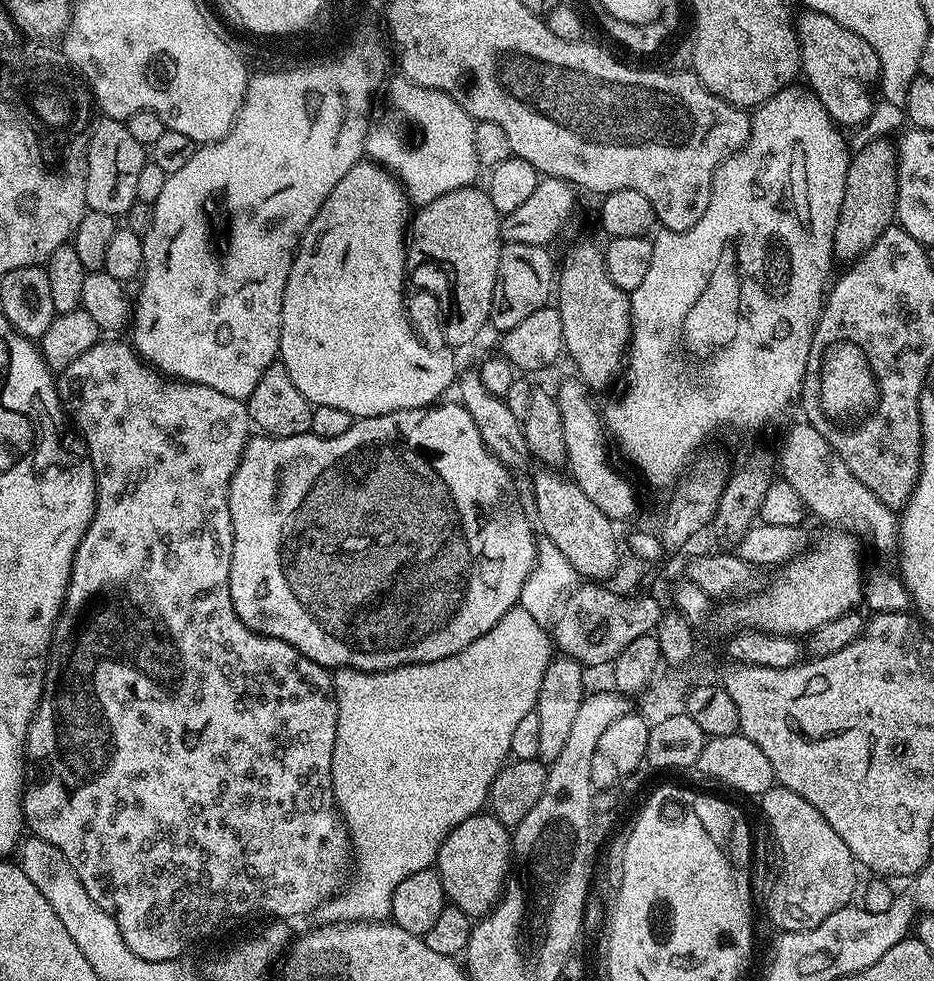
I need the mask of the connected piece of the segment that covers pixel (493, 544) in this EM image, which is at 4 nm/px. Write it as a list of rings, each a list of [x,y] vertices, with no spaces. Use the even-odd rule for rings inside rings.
[[[458,402],[444,403],[356,418],[350,430],[338,434],[338,438],[318,438],[311,434],[278,438],[256,434],[249,439],[228,495],[234,526],[230,598],[245,626],[293,644],[303,656],[329,670],[357,668],[359,672],[389,672],[407,664],[438,662],[466,650],[470,642],[482,638],[511,608],[519,605],[522,586],[536,564],[538,545],[533,521],[530,516],[528,521],[524,513],[520,492],[508,473],[509,465],[503,464],[485,446],[478,426],[474,426],[474,418]]]

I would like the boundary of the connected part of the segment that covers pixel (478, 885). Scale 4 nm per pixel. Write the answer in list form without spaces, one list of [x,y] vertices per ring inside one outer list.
[[[491,814],[466,818],[442,842],[434,868],[440,873],[445,897],[451,903],[457,904],[469,918],[485,915],[499,900],[510,872],[509,829]]]

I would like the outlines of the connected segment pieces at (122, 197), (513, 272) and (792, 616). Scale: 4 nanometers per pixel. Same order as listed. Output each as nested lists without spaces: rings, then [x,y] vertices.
[[[101,119],[101,124],[97,123],[91,129],[88,140],[88,173],[86,174],[86,205],[93,212],[110,214],[120,218],[130,210],[130,206],[136,200],[136,191],[138,190],[138,173],[141,172],[142,166],[146,162],[145,145],[134,142],[133,136],[130,135],[127,123],[119,120]]]
[[[505,243],[500,249],[500,257],[498,258],[498,278],[494,286],[494,302],[490,310],[491,327],[496,327],[500,334],[510,331],[514,326],[518,326],[518,322],[522,322],[525,318],[530,318],[530,314],[534,314],[534,310],[545,307],[549,303],[548,300],[553,299],[554,285],[558,280],[558,264],[552,261],[552,256],[548,253],[549,249],[545,246],[526,246],[525,244]]]
[[[844,534],[837,537],[837,540],[830,541],[821,552],[809,551],[803,558],[787,565],[783,569],[784,576],[777,578],[772,593],[770,588],[767,594],[761,595],[755,601],[755,604],[757,603],[755,623],[759,627],[766,632],[777,632],[780,636],[804,638],[814,630],[818,630],[818,626],[823,626],[826,622],[840,617],[841,614],[853,611],[857,607],[856,603],[858,605],[861,603],[864,584],[862,571],[860,572],[858,568],[860,556],[856,553],[857,541]]]

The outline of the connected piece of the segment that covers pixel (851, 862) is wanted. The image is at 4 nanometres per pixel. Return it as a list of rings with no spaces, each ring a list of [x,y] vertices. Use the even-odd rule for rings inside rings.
[[[774,786],[759,797],[760,812],[764,815],[778,853],[778,893],[780,897],[772,908],[772,920],[784,932],[810,930],[830,914],[849,907],[852,895],[857,895],[856,870],[858,863],[850,846],[838,838],[834,826],[794,790]]]

